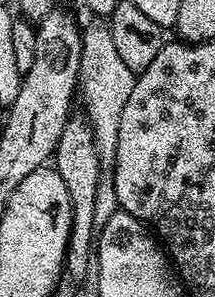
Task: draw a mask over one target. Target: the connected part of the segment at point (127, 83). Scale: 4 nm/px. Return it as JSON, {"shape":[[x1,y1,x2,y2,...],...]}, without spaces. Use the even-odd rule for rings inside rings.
{"shape":[[102,19,91,20,91,25,81,26,81,71,79,73,80,101,83,101,84,115,93,129,94,142,101,161,101,181,96,189,95,214,93,231,98,234,104,224,119,212,118,200,114,187,113,169,116,157,117,140,119,139,120,113,132,93,135,74,124,66,124,61,117,54,112,40,109,24]]}

